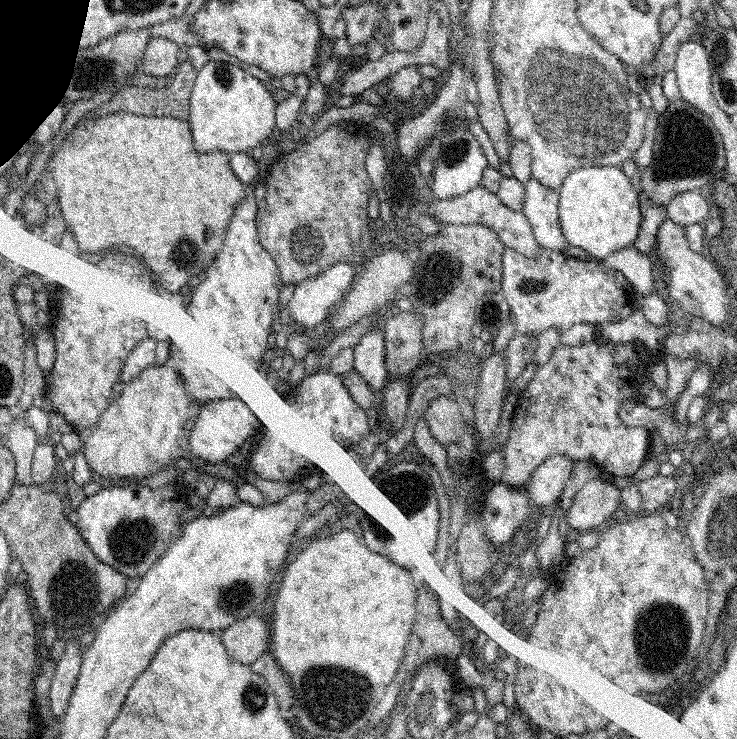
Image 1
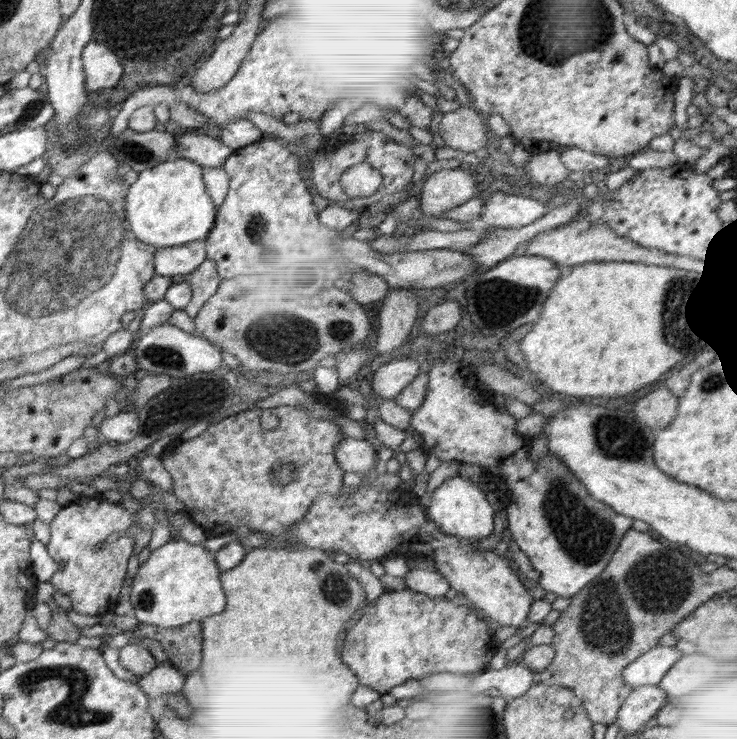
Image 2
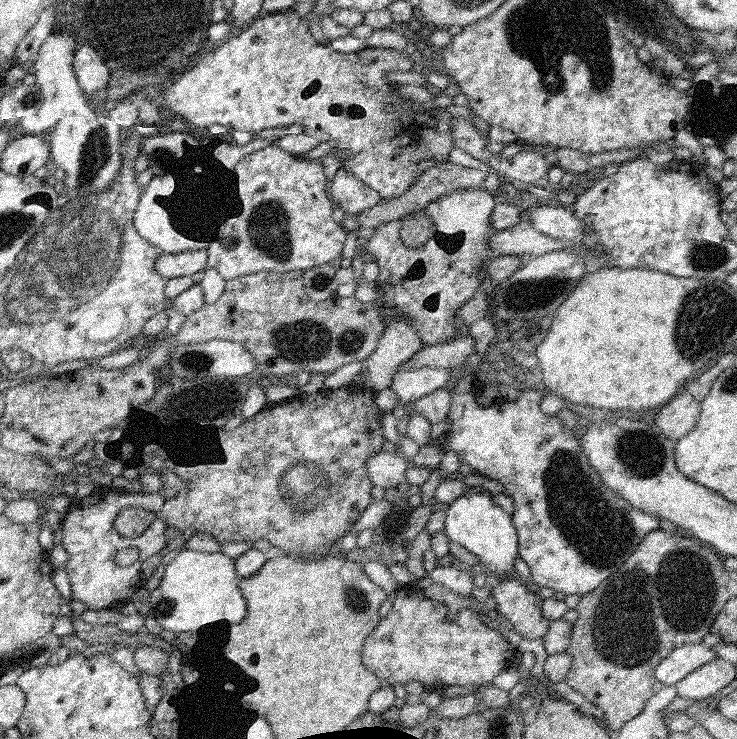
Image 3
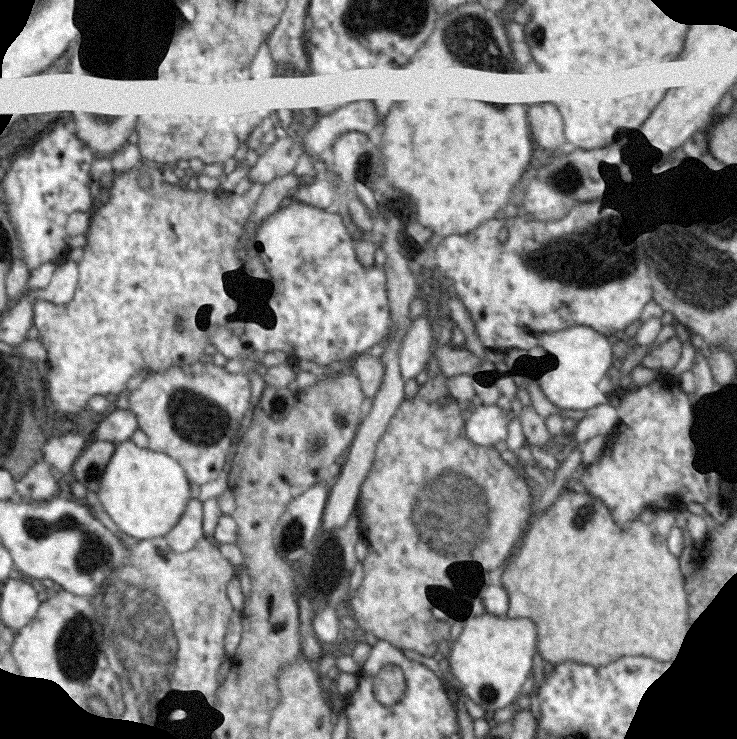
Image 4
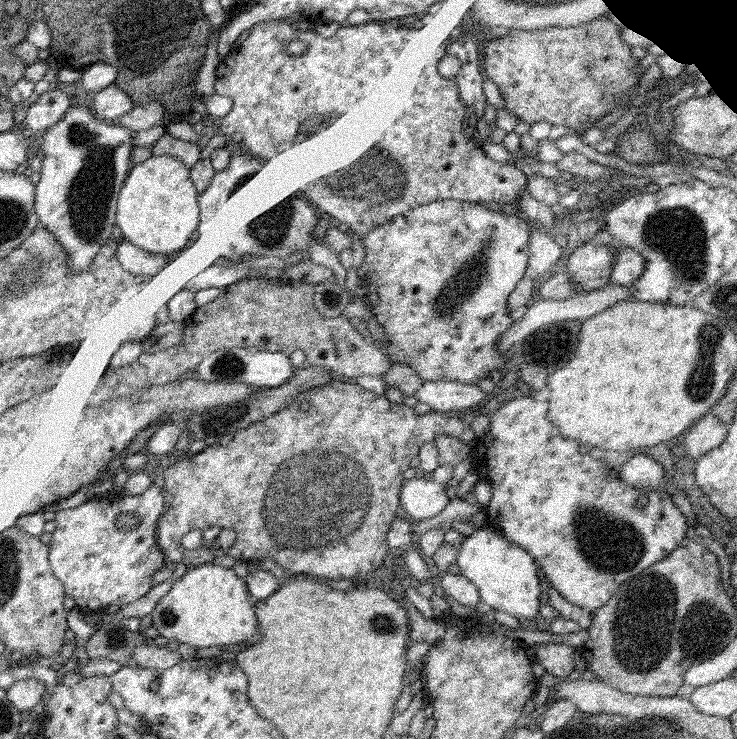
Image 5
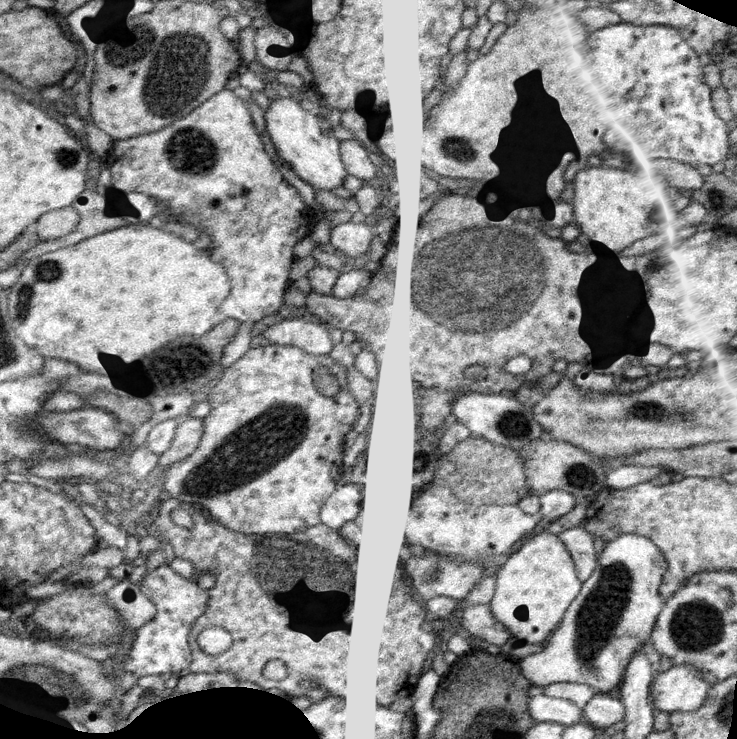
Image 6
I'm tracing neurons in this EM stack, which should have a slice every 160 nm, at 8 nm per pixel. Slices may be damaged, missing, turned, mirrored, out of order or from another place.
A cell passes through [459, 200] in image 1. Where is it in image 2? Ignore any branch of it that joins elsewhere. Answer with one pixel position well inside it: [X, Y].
[205, 282]

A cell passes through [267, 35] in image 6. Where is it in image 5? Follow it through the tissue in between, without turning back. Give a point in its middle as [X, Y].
[559, 660]

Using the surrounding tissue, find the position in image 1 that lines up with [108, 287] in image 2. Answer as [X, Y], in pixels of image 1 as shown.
[532, 126]

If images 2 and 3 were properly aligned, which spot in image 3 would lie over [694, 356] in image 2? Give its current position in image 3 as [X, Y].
[706, 358]

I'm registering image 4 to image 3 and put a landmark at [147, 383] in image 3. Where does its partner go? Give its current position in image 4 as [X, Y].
[279, 606]

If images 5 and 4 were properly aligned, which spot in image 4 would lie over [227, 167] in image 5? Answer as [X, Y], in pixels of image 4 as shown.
[148, 415]

